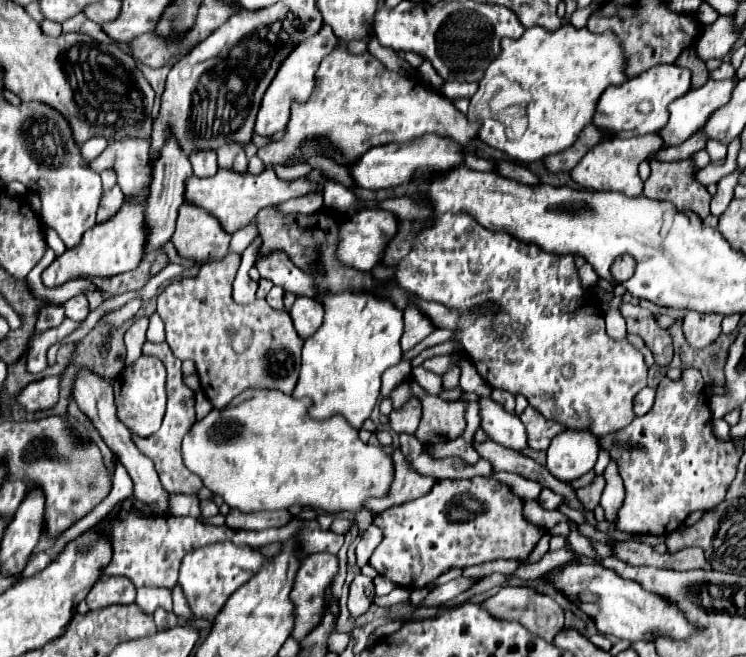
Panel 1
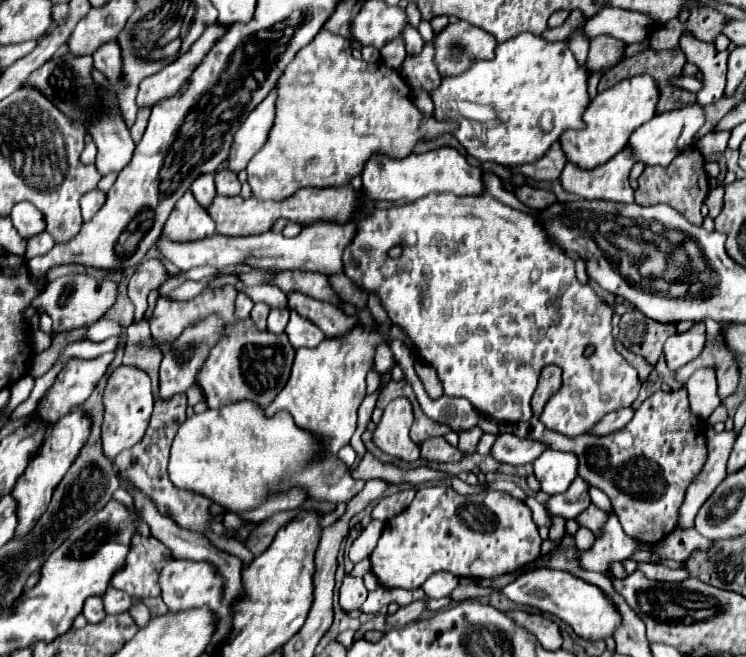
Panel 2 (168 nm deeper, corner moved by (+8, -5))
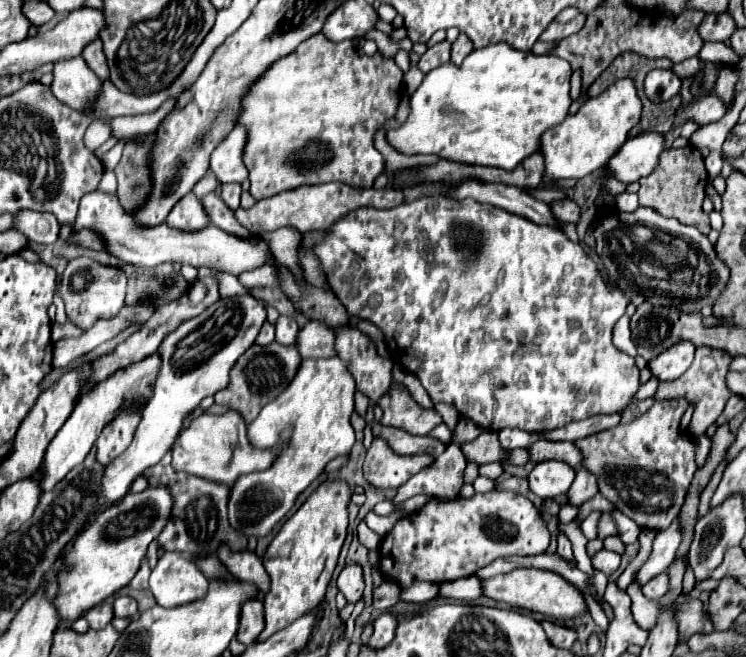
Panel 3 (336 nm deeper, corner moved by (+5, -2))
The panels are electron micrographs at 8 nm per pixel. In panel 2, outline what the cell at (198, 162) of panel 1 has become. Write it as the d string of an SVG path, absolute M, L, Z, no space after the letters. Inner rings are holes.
M204 174L202 178L196 178L194 182L192 182L192 186L190 186L190 190L192 190L192 194L194 194L194 198L206 208L206 206L210 206L210 202L212 202L212 198L216 196L216 188L214 188L214 176L212 174Z

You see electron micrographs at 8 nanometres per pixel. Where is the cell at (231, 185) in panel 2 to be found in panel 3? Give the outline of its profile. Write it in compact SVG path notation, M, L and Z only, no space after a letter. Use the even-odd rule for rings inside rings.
M229 183L229 185L223 185L223 193L221 193L221 197L223 197L223 201L225 201L225 205L229 207L229 209L237 209L239 207L239 197L241 197L241 185L237 185L237 183Z

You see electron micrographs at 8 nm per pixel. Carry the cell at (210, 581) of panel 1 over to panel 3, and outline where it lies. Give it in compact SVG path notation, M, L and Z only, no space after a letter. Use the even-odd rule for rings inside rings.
M163 553L151 571L149 589L161 607L179 607L205 597L209 579L181 553Z

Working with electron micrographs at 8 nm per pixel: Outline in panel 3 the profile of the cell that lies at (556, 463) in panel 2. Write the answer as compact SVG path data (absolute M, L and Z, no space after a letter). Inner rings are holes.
M561 461L537 463L535 469L527 477L529 489L543 499L565 495L573 479L575 479L575 471L567 463L561 463Z

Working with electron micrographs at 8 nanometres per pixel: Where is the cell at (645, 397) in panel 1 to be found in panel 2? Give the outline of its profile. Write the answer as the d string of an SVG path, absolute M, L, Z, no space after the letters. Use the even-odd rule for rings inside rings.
M630 406L622 408L622 410L616 410L616 412L608 414L606 418L602 418L602 422L598 422L598 426L594 426L592 434L604 436L604 434L618 432L618 430L622 430L632 420L632 416L634 416L634 408L630 408Z

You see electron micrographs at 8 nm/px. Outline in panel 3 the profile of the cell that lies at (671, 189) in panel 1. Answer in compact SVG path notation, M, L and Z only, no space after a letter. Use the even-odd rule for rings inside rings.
M685 145L681 149L671 147L663 151L661 163L657 163L653 173L643 177L639 183L641 183L639 205L659 211L659 215L675 217L685 225L697 227L703 235L709 235L711 231L709 215L703 213L701 209L701 201L705 197L705 187L707 187L707 169L705 169L701 153L693 145Z

